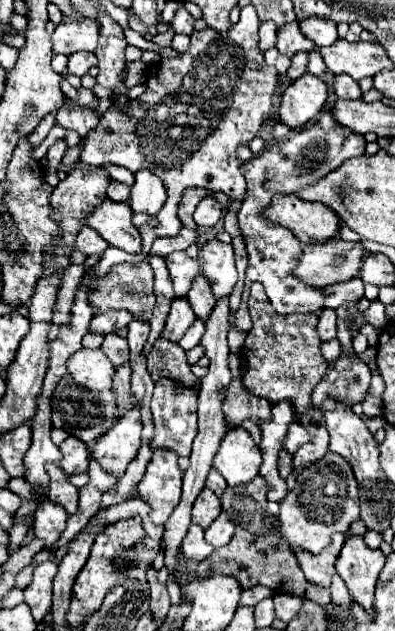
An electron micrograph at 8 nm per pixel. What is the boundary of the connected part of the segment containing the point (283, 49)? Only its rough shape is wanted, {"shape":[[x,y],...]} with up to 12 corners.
{"shape":[[299,22],[279,28],[277,50],[283,56],[311,52],[315,44],[299,32]]}

